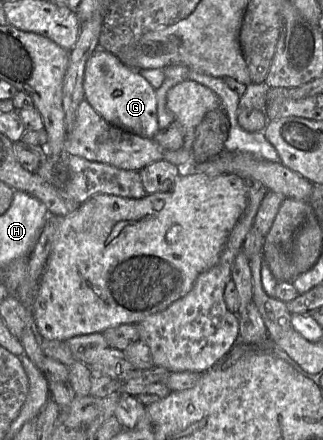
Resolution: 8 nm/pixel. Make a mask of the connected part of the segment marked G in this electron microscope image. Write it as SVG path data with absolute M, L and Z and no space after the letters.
M102 49L87 60L83 78L84 99L109 124L141 138L153 139L160 130L156 89L120 59Z

